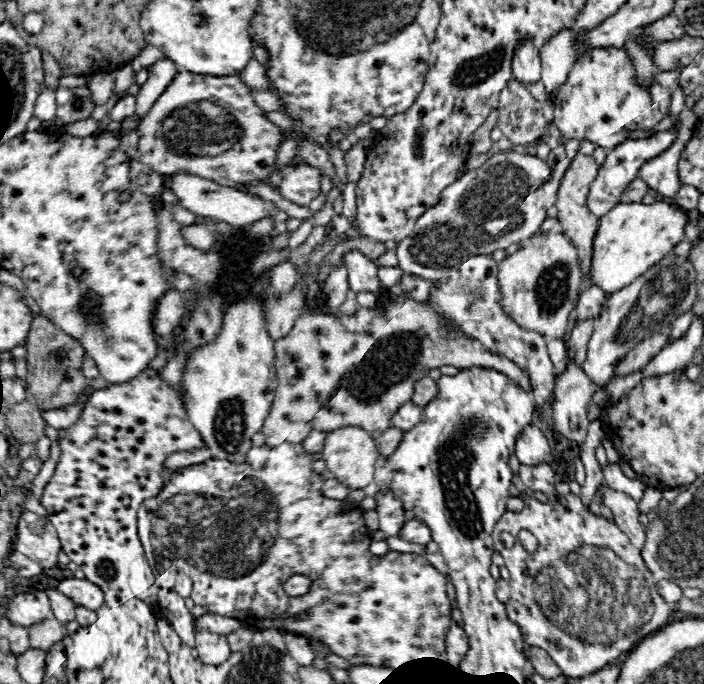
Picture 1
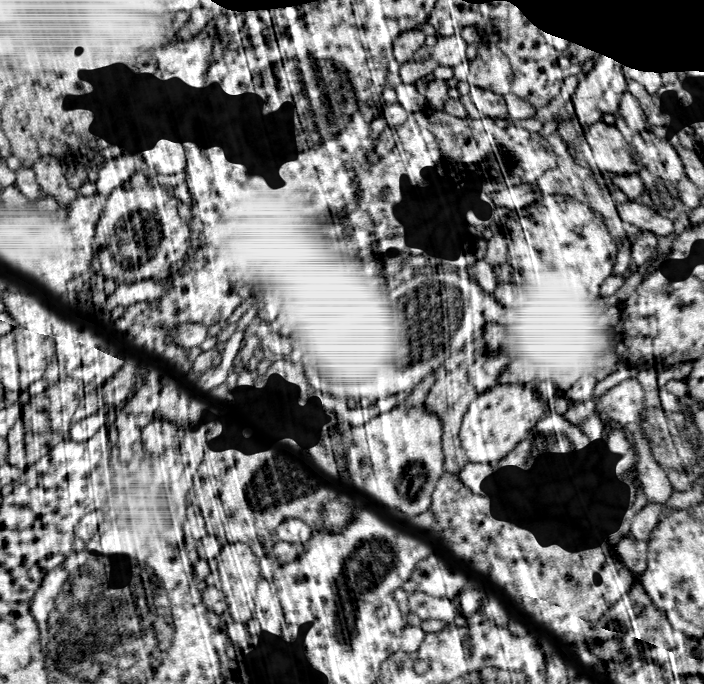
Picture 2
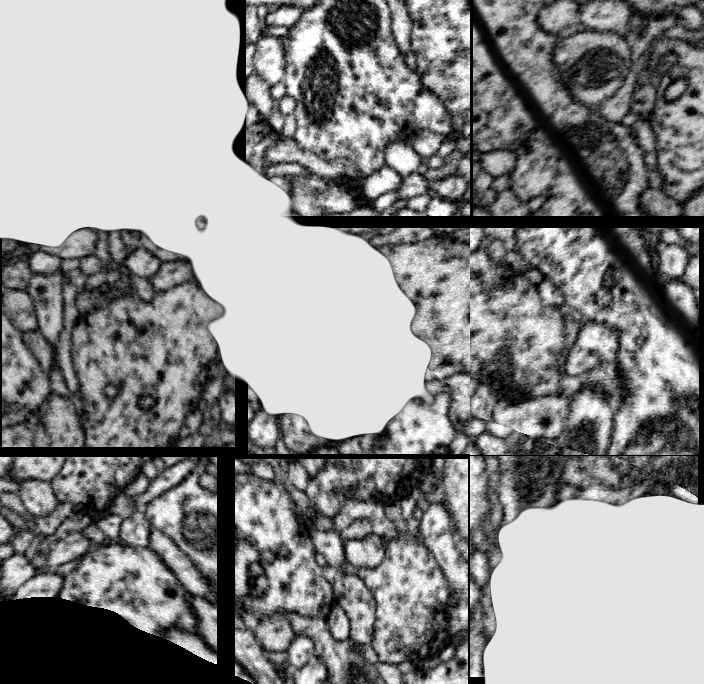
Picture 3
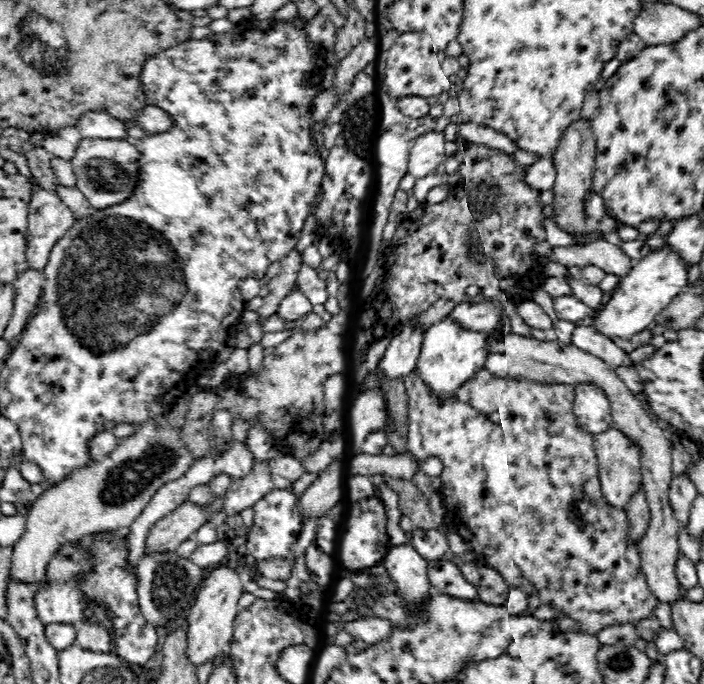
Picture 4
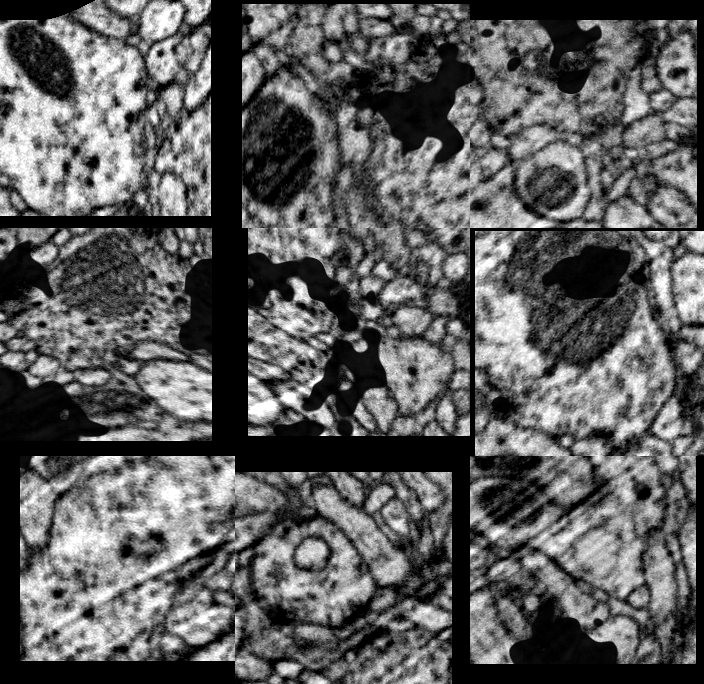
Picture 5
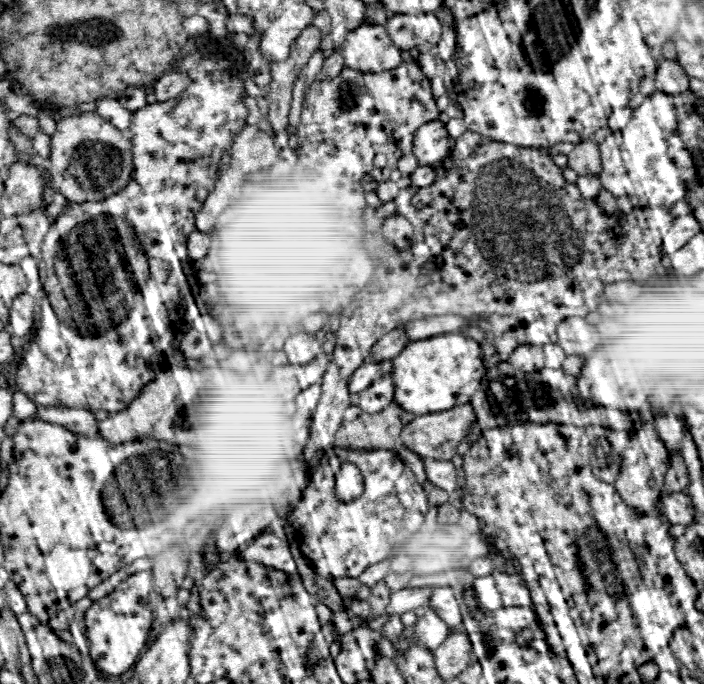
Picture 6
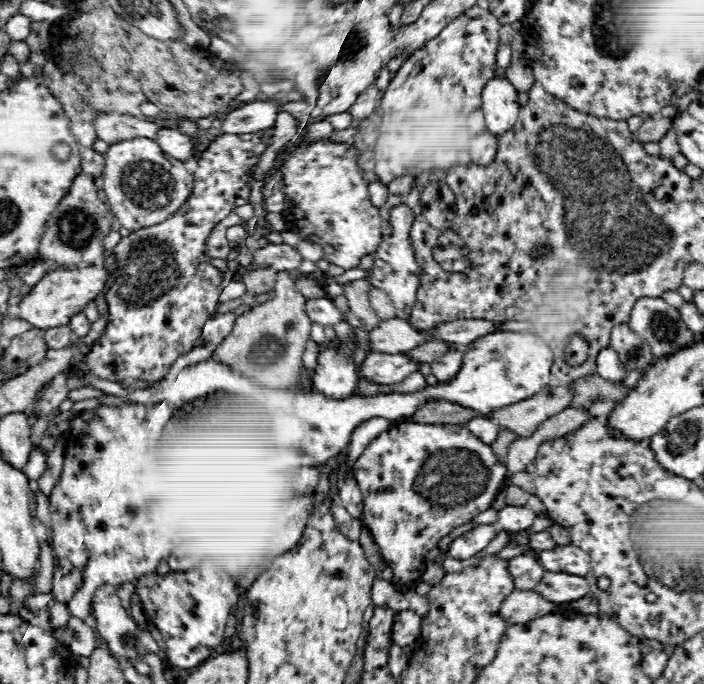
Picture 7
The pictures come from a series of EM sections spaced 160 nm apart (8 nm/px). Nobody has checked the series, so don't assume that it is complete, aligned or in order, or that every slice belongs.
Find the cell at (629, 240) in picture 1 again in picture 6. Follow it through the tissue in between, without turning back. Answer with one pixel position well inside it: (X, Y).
(430, 376)

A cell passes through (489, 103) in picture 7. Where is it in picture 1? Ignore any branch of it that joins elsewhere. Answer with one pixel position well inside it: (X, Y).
(526, 63)

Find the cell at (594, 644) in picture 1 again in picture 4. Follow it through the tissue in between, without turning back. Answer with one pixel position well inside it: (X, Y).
(456, 633)

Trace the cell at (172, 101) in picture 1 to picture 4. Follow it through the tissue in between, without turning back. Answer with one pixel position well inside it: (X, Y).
(106, 166)

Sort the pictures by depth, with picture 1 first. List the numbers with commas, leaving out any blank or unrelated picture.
1, 2, 3, 4, 5, 6, 7

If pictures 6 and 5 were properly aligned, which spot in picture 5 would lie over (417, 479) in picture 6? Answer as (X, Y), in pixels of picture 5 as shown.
(250, 539)

